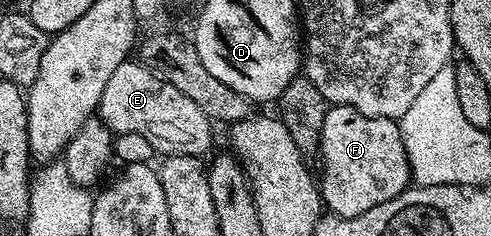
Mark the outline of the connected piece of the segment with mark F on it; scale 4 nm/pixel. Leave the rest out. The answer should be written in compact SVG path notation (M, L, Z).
M334 105L324 112L319 157L324 164L324 174L318 177L320 200L334 217L362 215L403 193L412 181L399 124L391 117L362 115L349 105Z

